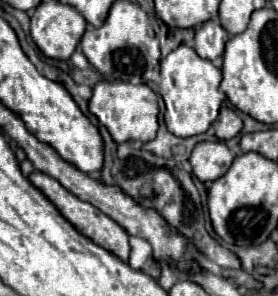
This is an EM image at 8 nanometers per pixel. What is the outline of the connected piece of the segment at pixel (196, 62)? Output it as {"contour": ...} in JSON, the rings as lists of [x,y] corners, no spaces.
{"contour":[[[179,46],[161,60],[161,82],[159,92],[165,100],[165,124],[167,130],[179,138],[189,138],[195,134],[207,132],[219,114],[219,106],[225,100],[225,94],[219,90],[221,70],[215,68],[209,60],[203,60],[193,48]]]}

